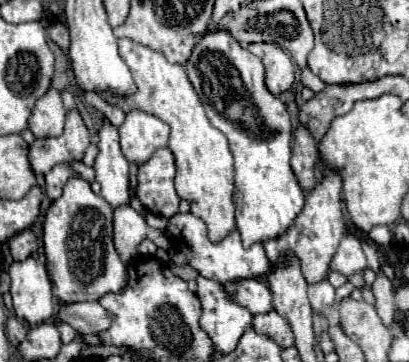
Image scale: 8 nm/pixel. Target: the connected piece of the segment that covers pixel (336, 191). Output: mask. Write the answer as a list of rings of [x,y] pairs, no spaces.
[[[326,169],[326,177],[322,179],[322,183],[318,183],[312,191],[308,191],[304,211],[298,215],[294,227],[286,235],[282,235],[278,239],[270,239],[264,243],[266,257],[272,265],[282,263],[284,255],[290,253],[296,259],[300,259],[300,267],[302,267],[302,273],[304,273],[308,283],[320,283],[320,281],[328,279],[330,261],[338,249],[340,239],[346,235],[340,191],[342,191],[340,175],[334,173],[332,169]]]

